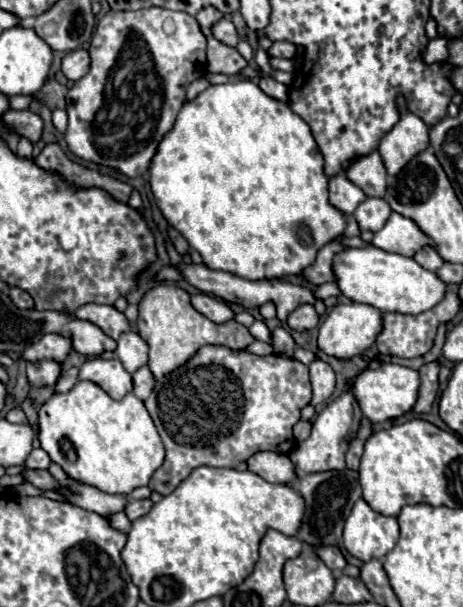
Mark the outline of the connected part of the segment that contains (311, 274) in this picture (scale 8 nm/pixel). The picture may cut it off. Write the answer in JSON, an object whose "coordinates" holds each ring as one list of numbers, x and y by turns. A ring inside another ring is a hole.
{"coordinates":[[330,241,326,243,318,253,312,265,308,265,300,275,302,279,306,279,312,285,320,285,320,283,328,283,334,281,334,273,332,273,332,257,334,253,338,253,340,249,344,249,340,243]]}

